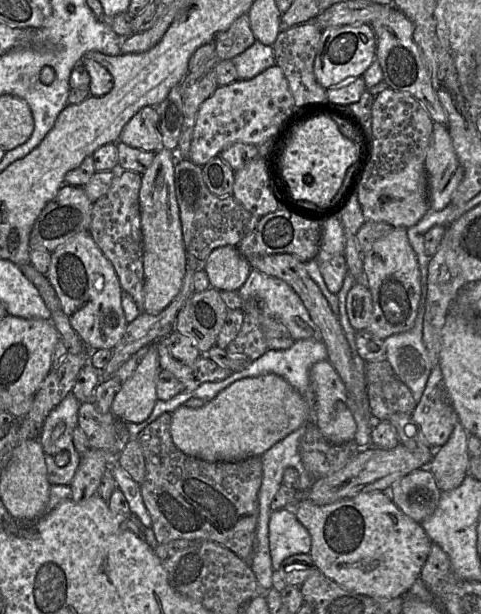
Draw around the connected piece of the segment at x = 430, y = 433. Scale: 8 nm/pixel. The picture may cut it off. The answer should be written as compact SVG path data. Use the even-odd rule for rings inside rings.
M436 363L431 370L422 397L412 412L412 418L420 426L430 447L435 450L448 441L456 424L460 423L458 415L445 388L442 371L438 363Z

